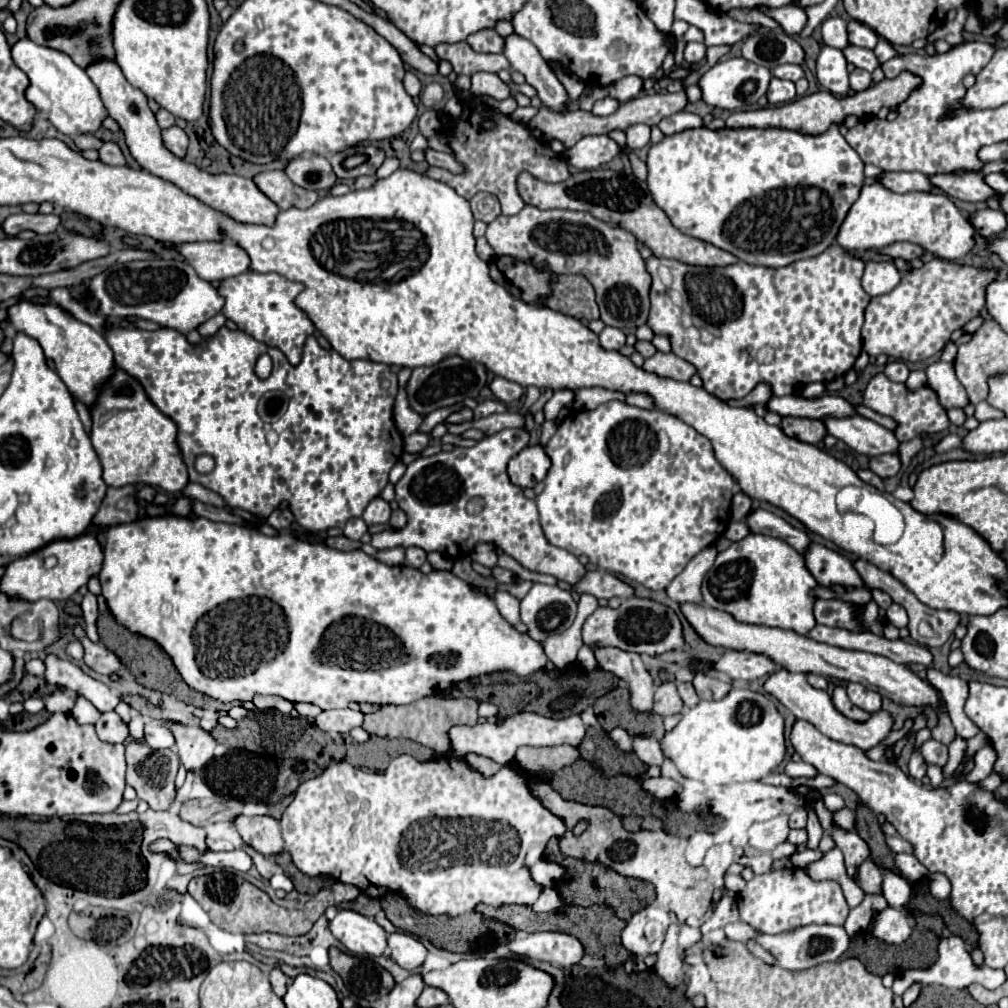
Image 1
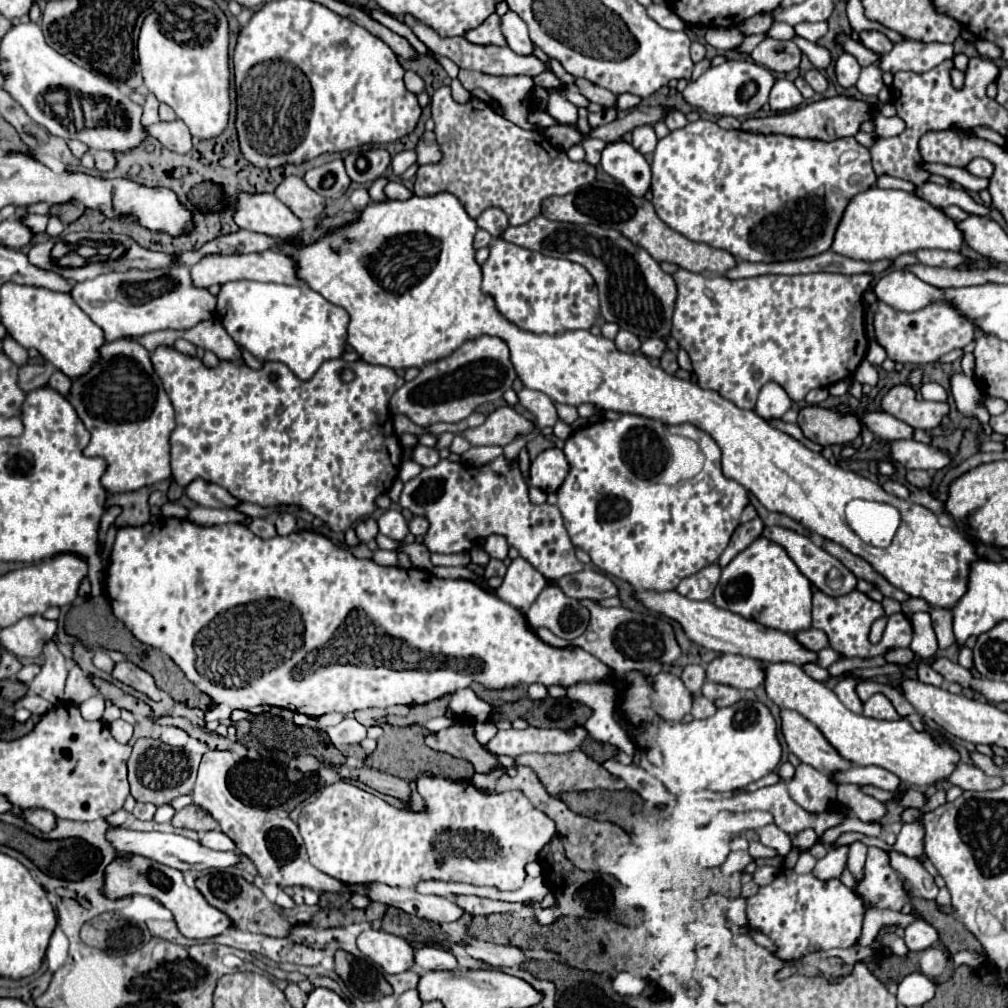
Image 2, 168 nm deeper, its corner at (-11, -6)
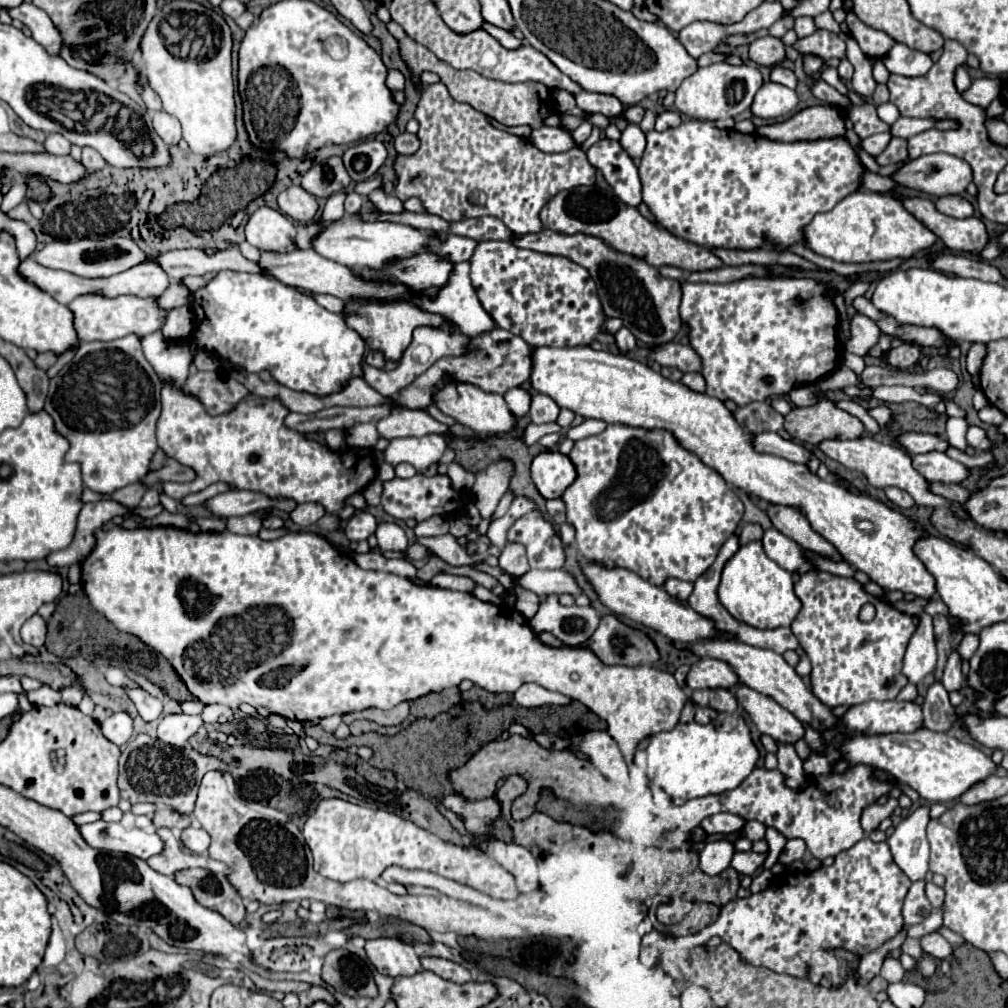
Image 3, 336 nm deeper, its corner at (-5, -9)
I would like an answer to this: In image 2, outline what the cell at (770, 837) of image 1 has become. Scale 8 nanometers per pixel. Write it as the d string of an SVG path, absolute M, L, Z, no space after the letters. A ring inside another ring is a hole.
M768 824L764 828L760 828L760 842L768 848L774 848L782 858L792 850L792 842L790 842L790 836L780 830L776 824Z

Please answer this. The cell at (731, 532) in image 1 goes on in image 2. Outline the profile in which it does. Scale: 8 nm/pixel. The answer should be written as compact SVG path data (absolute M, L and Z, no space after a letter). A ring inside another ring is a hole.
M772 526L772 528L764 528L762 532L764 538L780 544L786 554L792 558L792 562L798 566L798 570L822 592L828 590L826 586L826 574L830 568L838 568L840 574L844 576L844 584L838 592L828 590L832 596L842 596L848 594L856 588L856 576L834 556L830 556L824 548L820 548L818 544L814 544L814 540L810 540L808 536L800 536L788 528L782 526Z

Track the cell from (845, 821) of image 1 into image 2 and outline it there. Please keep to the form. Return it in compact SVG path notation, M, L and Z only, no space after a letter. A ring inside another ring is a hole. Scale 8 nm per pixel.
M838 784L838 792L844 792L844 806L854 810L862 822L879 821L887 813L880 800L864 794L856 784Z

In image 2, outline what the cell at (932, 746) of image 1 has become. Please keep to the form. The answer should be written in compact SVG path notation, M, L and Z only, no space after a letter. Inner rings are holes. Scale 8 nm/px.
M962 762L960 768L956 768L956 772L952 772L950 784L960 786L962 790L976 790L976 792L996 790L996 788L1004 786L1002 778L998 778L998 776L994 776L994 778L986 776L980 768L976 768L972 764L966 764L966 762Z

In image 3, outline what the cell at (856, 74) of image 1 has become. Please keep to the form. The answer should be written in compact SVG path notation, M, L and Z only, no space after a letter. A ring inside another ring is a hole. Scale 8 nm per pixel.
M852 37L846 41L846 45L848 45L848 49L846 49L848 61L854 65L854 77L852 77L852 81L850 81L850 83L852 83L852 89L854 89L860 97L868 99L868 97L874 93L874 89L876 89L876 81L874 81L874 77L872 77L872 65L870 65L868 57L860 51L858 43L856 43Z

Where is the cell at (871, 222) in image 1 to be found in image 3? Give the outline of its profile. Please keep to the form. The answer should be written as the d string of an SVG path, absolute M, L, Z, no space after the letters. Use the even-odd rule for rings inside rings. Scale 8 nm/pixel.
M856 191L844 197L832 211L818 213L804 229L806 245L824 257L840 263L872 263L890 261L896 257L914 257L916 253L936 245L938 237L922 225L904 205L892 195Z

